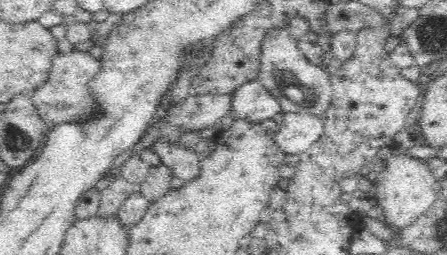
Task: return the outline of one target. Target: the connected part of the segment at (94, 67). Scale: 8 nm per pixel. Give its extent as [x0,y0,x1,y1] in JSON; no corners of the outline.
[32,50,101,129]

